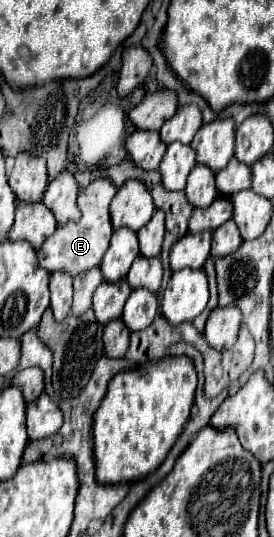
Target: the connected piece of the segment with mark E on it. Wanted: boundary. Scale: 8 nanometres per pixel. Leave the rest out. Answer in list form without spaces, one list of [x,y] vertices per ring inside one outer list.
[[[96,178],[90,182],[84,190],[78,194],[78,210],[80,220],[70,220],[64,226],[58,226],[56,232],[46,238],[46,242],[38,250],[38,262],[44,270],[64,270],[70,276],[76,276],[80,272],[86,272],[100,264],[104,250],[108,248],[110,236],[112,236],[112,220],[110,220],[110,202],[116,194],[116,186],[110,182],[110,178]]]

